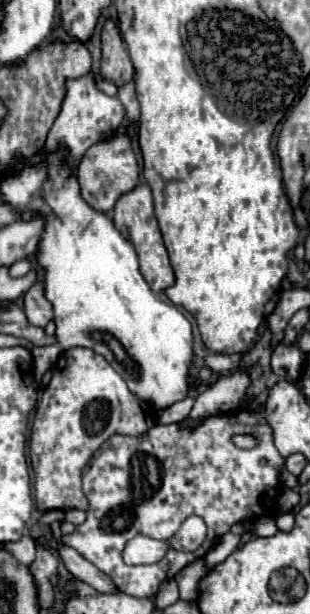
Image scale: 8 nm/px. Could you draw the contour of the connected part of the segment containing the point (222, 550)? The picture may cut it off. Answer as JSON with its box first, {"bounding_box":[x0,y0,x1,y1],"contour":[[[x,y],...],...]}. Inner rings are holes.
{"bounding_box":[204,523,248,571],"contour":[[[238,523],[238,525],[234,525],[224,537],[220,537],[216,543],[214,543],[214,547],[206,553],[206,557],[204,557],[204,565],[206,565],[206,569],[210,571],[214,565],[220,565],[236,547],[238,547],[238,543],[240,543],[240,535],[242,535],[242,531],[244,531],[244,527],[246,527],[248,523]]]}

